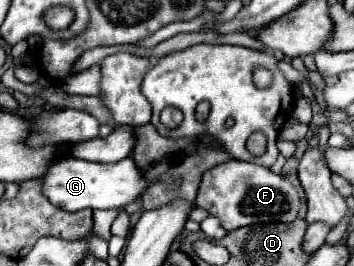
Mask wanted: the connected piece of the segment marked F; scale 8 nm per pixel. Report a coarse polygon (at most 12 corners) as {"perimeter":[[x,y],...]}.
{"perimeter":[[231,159],[203,173],[197,207],[225,231],[291,223],[285,177]]}

